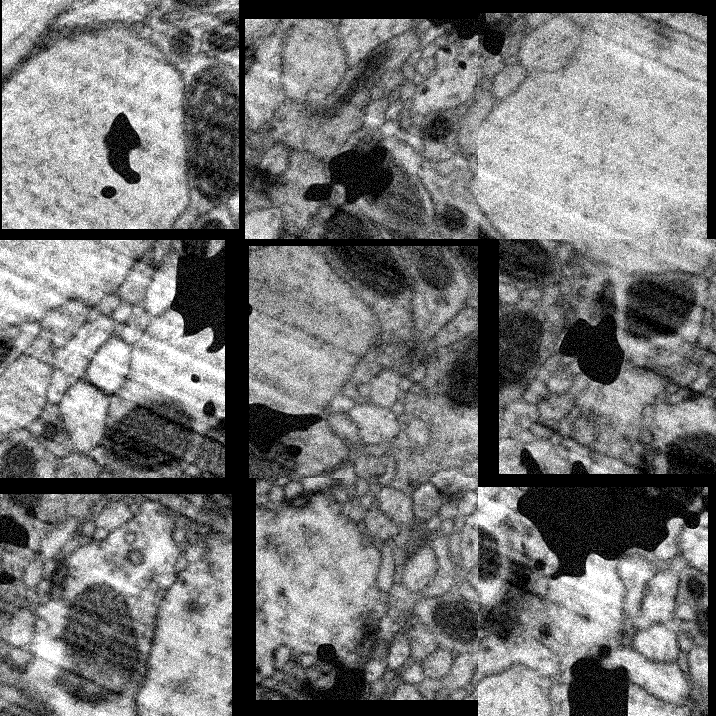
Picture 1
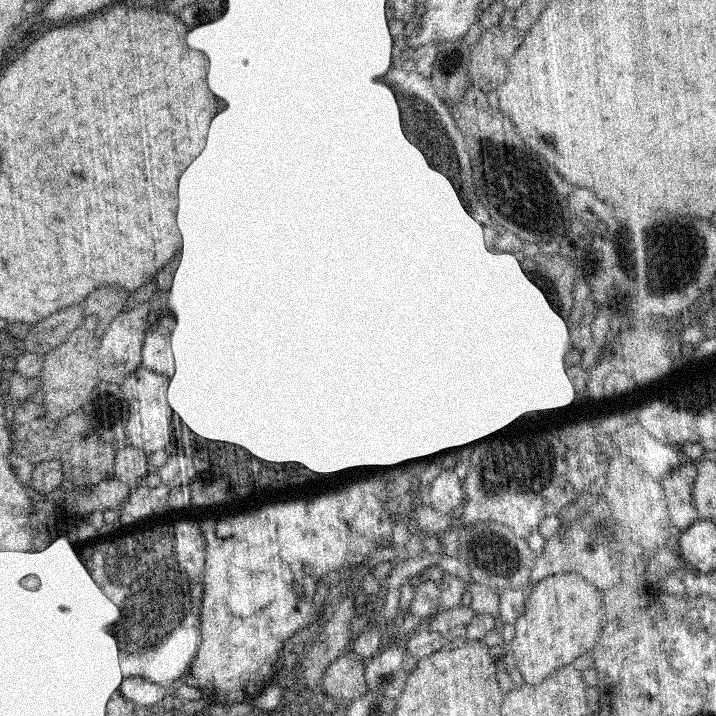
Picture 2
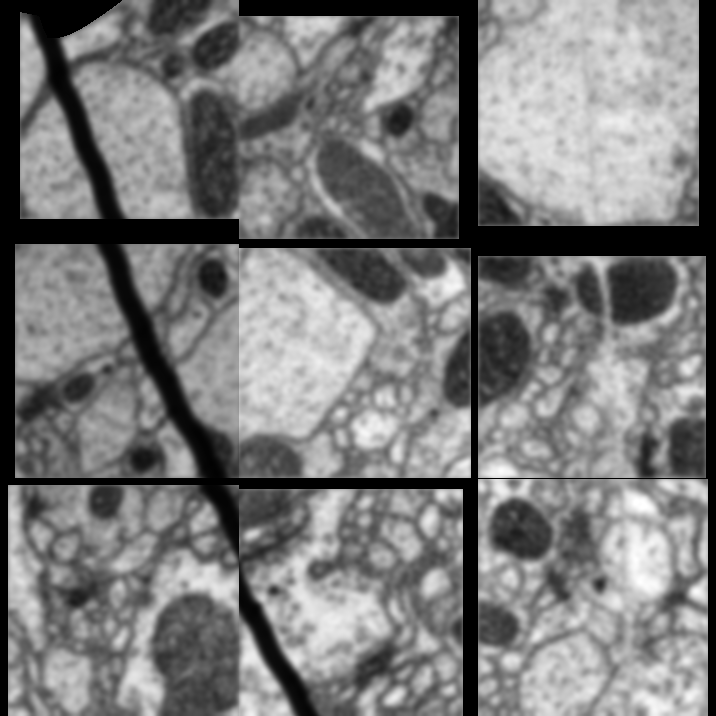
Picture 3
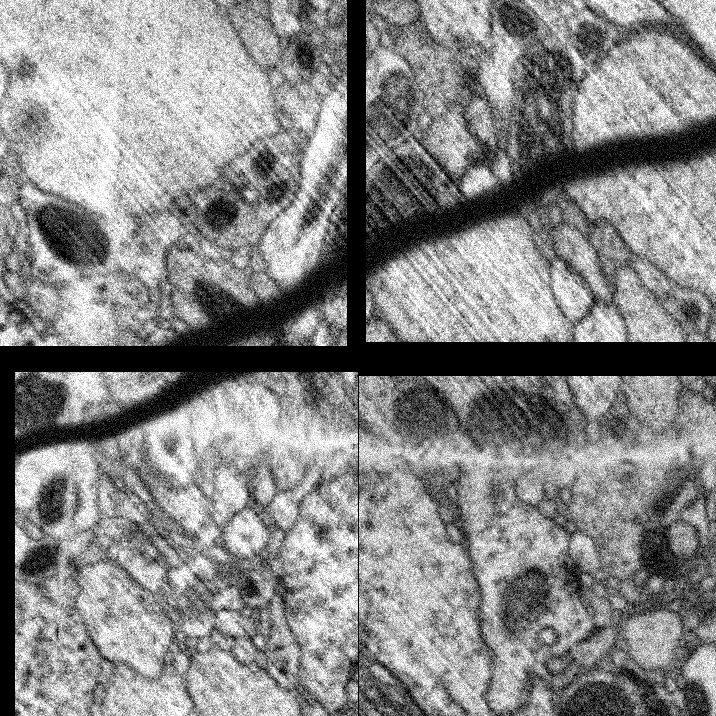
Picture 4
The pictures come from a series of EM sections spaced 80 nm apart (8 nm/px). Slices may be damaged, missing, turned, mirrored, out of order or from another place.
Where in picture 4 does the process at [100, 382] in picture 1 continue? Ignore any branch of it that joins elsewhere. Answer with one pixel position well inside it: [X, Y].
[570, 294]

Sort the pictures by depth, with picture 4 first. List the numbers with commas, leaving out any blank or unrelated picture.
4, 1, 3, 2

